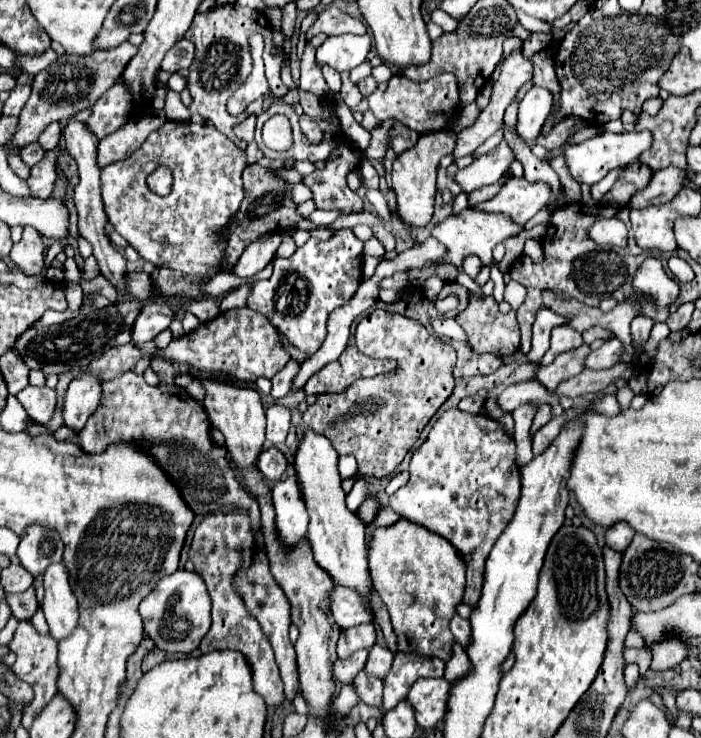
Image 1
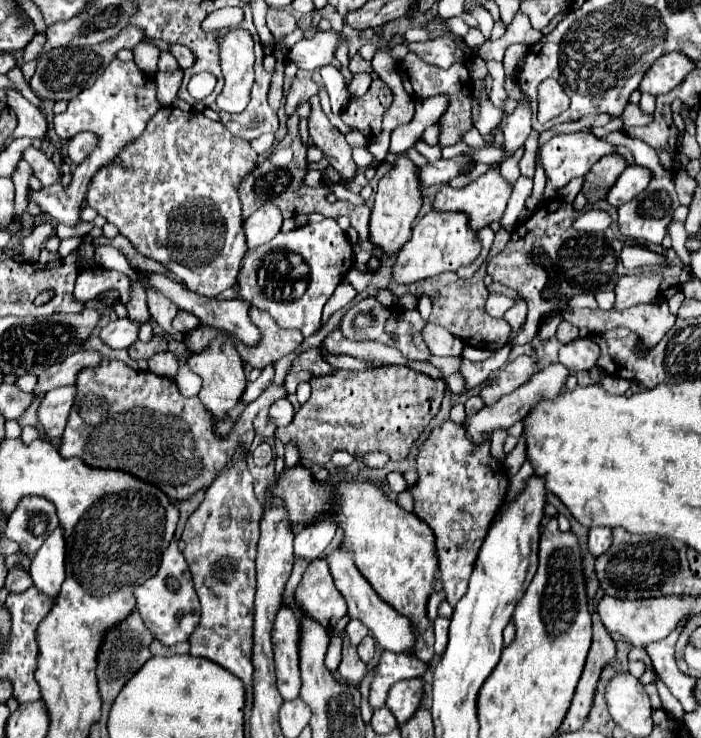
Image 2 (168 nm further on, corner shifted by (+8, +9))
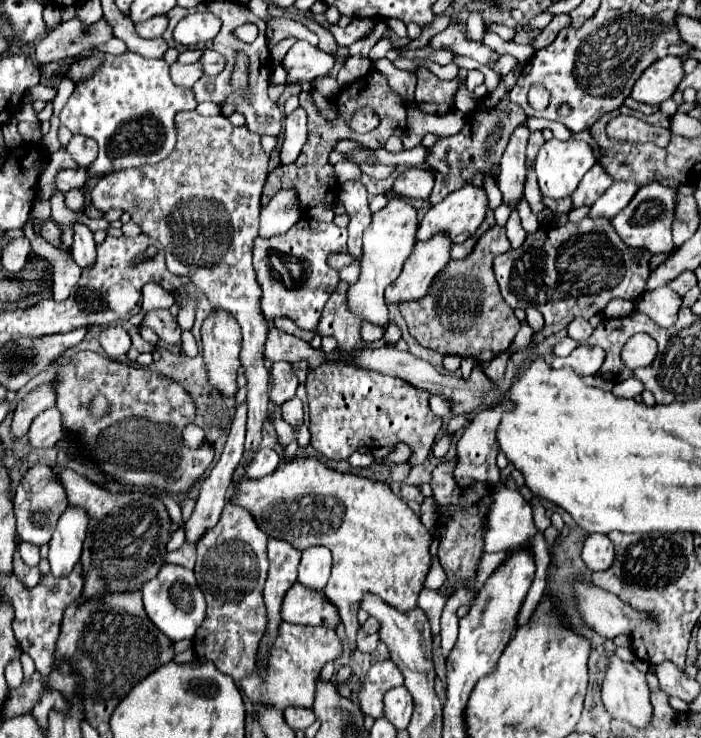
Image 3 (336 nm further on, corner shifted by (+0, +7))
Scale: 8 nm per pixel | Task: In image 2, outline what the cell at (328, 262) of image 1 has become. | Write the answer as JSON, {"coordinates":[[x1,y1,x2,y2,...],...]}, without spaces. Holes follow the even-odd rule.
{"coordinates":[[336,219,308,223,288,233,278,233,270,243,244,255,238,273,238,297,252,307,268,311,278,327,298,329,304,337,322,325,322,307,354,267,354,251]]}

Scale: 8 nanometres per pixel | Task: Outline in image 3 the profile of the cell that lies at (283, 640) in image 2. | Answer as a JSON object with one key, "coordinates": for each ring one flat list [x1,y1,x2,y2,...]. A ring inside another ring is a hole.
{"coordinates":[[280,623,280,631,266,655,268,665,264,673,254,669,250,675,244,677,244,681,240,681,240,689,250,701,260,705,276,709,286,709,286,707,310,709,314,703,316,683,322,667,328,661,336,661,340,657,342,657,342,639,334,629]]}

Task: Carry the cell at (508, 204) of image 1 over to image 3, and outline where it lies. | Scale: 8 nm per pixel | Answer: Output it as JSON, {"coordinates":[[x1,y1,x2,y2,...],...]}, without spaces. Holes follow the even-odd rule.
{"coordinates":[[464,187,460,191,454,191,452,195,448,195,444,201,440,201,438,205,432,205,428,209,428,213,424,215,424,219,418,225,416,231,416,241,428,241,432,239,436,233,448,233,452,243,464,243,468,237,474,235,474,231,480,227,480,223,484,221,488,209,488,197,484,189,478,187]]}

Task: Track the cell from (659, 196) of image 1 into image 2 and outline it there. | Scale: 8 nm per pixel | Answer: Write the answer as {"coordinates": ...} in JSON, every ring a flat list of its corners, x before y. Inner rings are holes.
{"coordinates":[[630,165,616,181,616,185,608,191,606,201,612,207,620,207,626,201,632,201,636,195,640,195,652,181,652,171,642,165]]}

